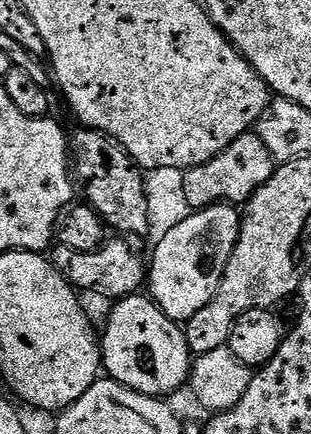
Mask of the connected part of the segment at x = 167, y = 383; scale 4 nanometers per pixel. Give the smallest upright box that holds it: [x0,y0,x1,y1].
[99,295,194,399]

